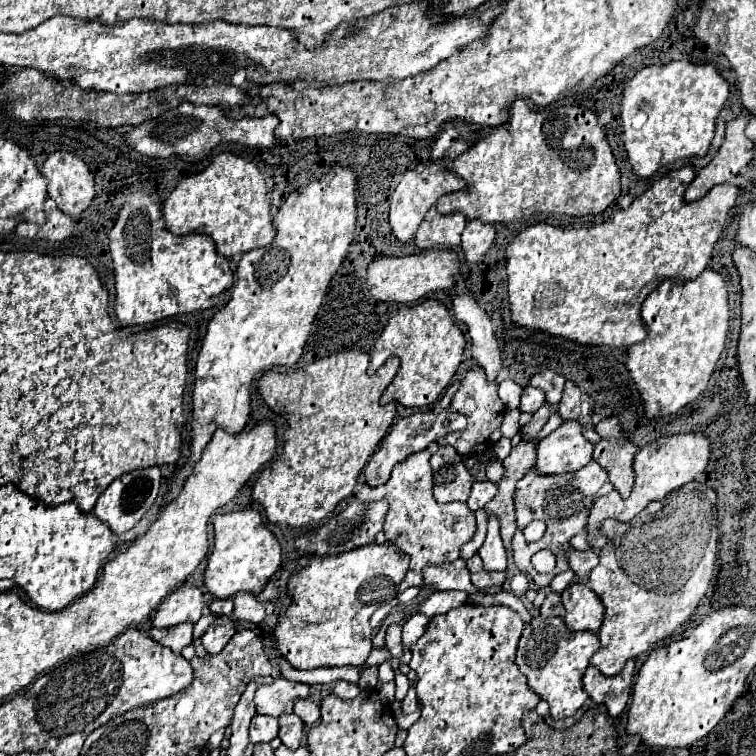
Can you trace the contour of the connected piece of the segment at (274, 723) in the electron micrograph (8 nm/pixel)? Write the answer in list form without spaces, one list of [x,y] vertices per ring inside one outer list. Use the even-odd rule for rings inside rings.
[[[254,715],[250,723],[250,741],[252,743],[268,743],[278,735],[278,717]]]

